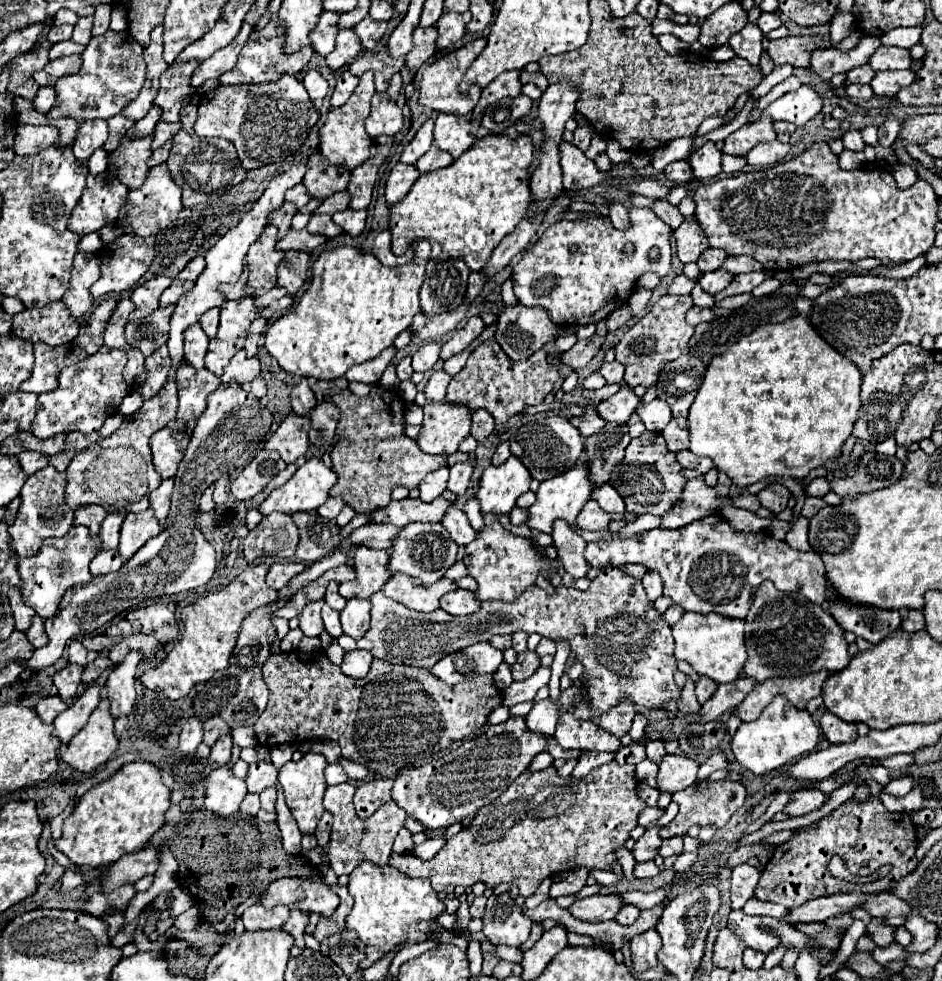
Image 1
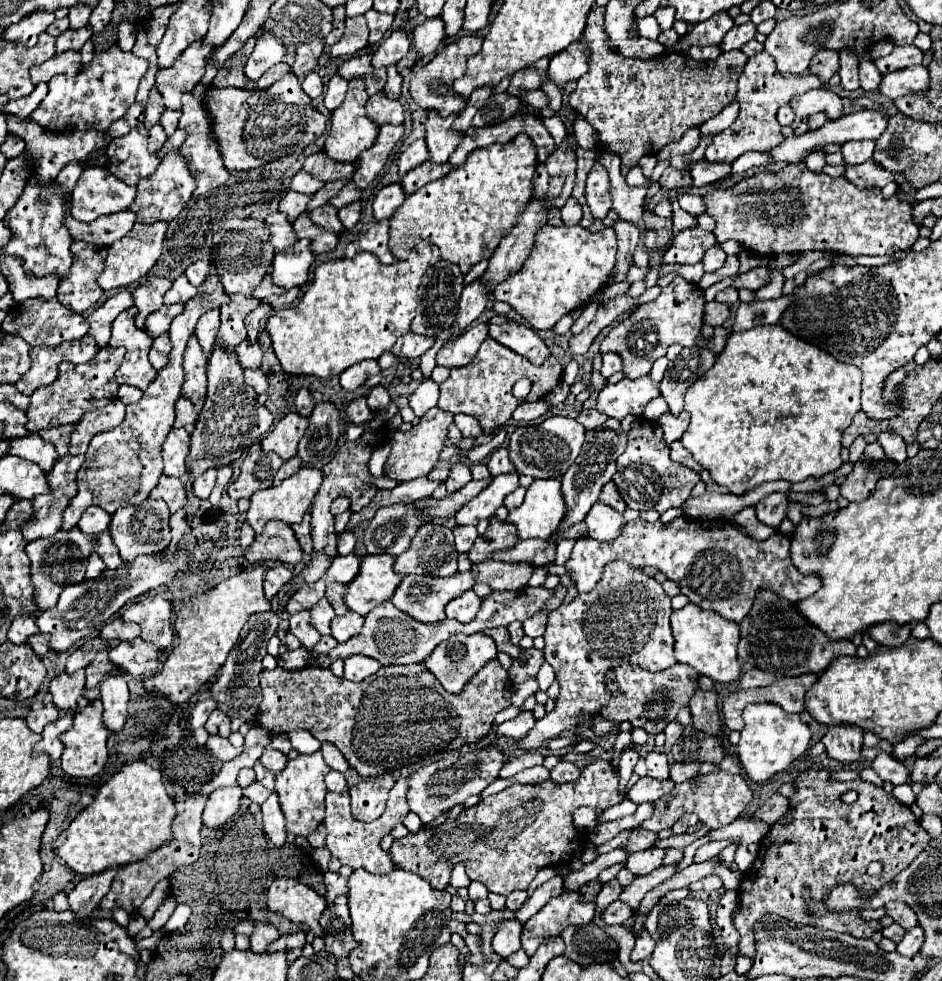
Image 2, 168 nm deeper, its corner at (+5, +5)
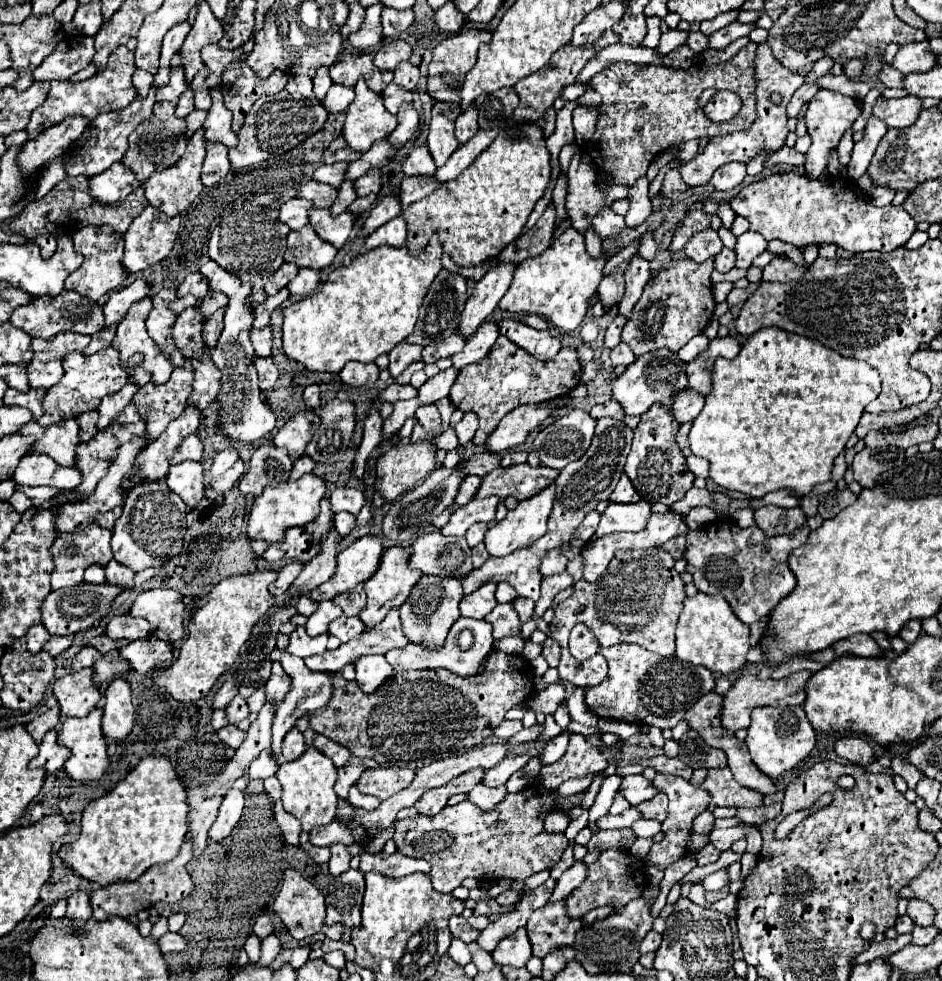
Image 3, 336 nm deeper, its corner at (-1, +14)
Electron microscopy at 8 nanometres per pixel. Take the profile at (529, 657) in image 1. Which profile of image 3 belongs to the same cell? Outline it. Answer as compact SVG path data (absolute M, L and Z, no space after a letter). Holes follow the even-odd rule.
M546 639L542 655L546 657L546 661L548 661L550 667L558 667L558 663L560 663L560 651L562 649L560 649L560 645L554 639Z

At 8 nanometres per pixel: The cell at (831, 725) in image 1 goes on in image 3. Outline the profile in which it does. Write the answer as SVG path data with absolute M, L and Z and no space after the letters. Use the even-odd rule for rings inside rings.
M844 737L844 739L836 741L834 749L836 749L838 757L844 757L850 763L860 765L860 767L866 767L866 765L876 761L872 747L864 739L860 739L860 737Z

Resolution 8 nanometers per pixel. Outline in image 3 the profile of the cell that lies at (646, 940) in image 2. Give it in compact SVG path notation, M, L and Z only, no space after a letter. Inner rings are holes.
M650 931L642 943L640 943L640 953L650 953L650 951L656 951L660 947L660 941L662 941L662 935L656 933L656 931Z

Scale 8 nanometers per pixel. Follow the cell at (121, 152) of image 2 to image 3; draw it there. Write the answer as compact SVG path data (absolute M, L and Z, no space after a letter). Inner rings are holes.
M156 103L154 105L154 111L152 111L152 117L148 117L146 121L142 121L134 133L130 135L130 147L122 159L122 163L134 171L136 179L140 183L144 183L152 173L158 171L158 155L156 155L156 147L158 147L158 139L160 139L160 169L168 169L172 167L182 155L184 155L184 149L186 149L186 121L176 117L174 115L174 107L170 105L164 105L164 103Z

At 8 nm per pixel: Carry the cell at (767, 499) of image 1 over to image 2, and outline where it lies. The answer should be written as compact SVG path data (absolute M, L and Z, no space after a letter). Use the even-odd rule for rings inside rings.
M774 492L756 504L756 516L760 522L778 528L780 522L786 518L786 508L788 508L786 494Z

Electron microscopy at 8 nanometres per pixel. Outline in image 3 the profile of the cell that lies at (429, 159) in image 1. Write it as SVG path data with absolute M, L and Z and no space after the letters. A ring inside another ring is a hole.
M404 177L398 193L402 207L408 207L418 199L428 197L436 187L438 185L436 181L432 181L432 177Z

